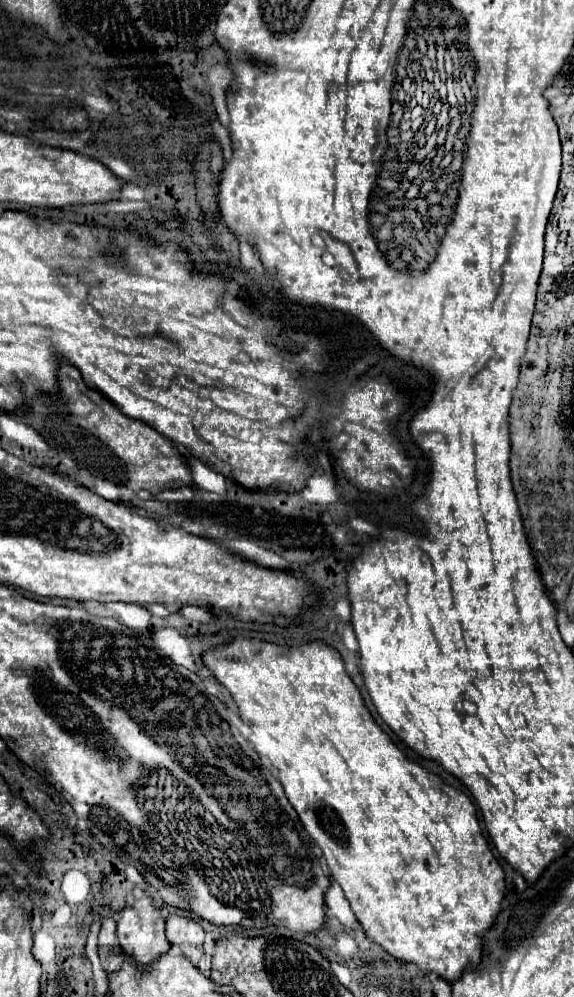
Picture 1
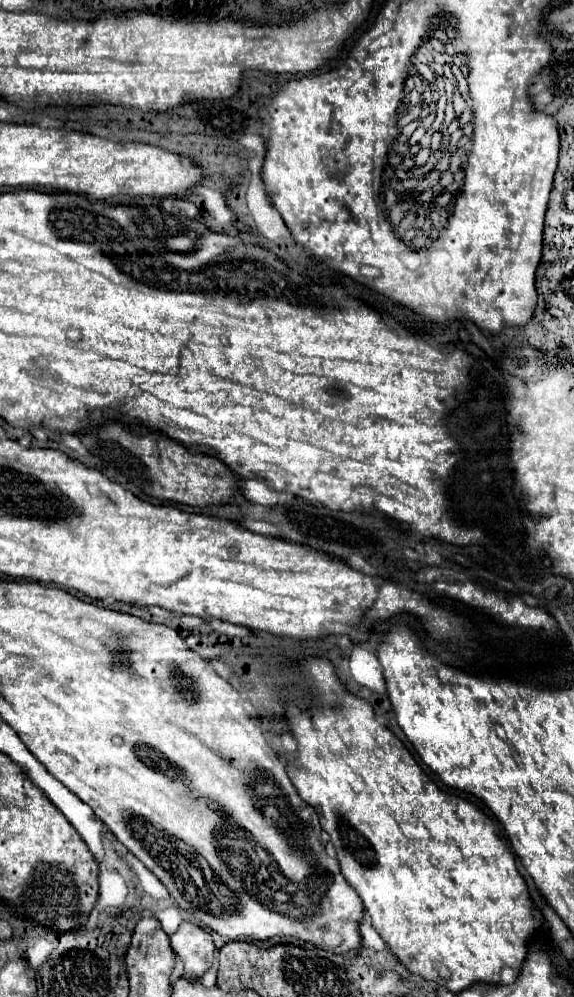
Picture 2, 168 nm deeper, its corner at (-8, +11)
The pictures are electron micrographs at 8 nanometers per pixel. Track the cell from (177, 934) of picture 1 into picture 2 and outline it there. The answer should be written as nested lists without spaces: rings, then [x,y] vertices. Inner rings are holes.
[[[181,923],[179,931],[171,937],[171,947],[175,955],[181,957],[183,977],[189,981],[199,981],[205,971],[213,965],[213,939],[207,931],[193,923]]]

